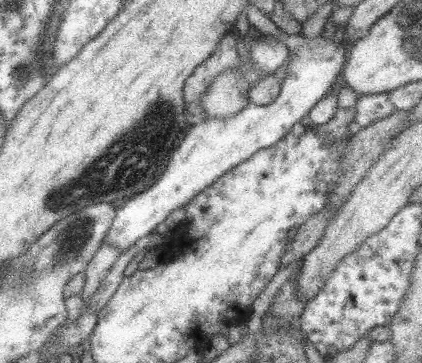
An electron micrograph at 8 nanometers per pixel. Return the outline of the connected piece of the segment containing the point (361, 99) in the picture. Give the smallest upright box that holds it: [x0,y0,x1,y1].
[355,92,396,127]

